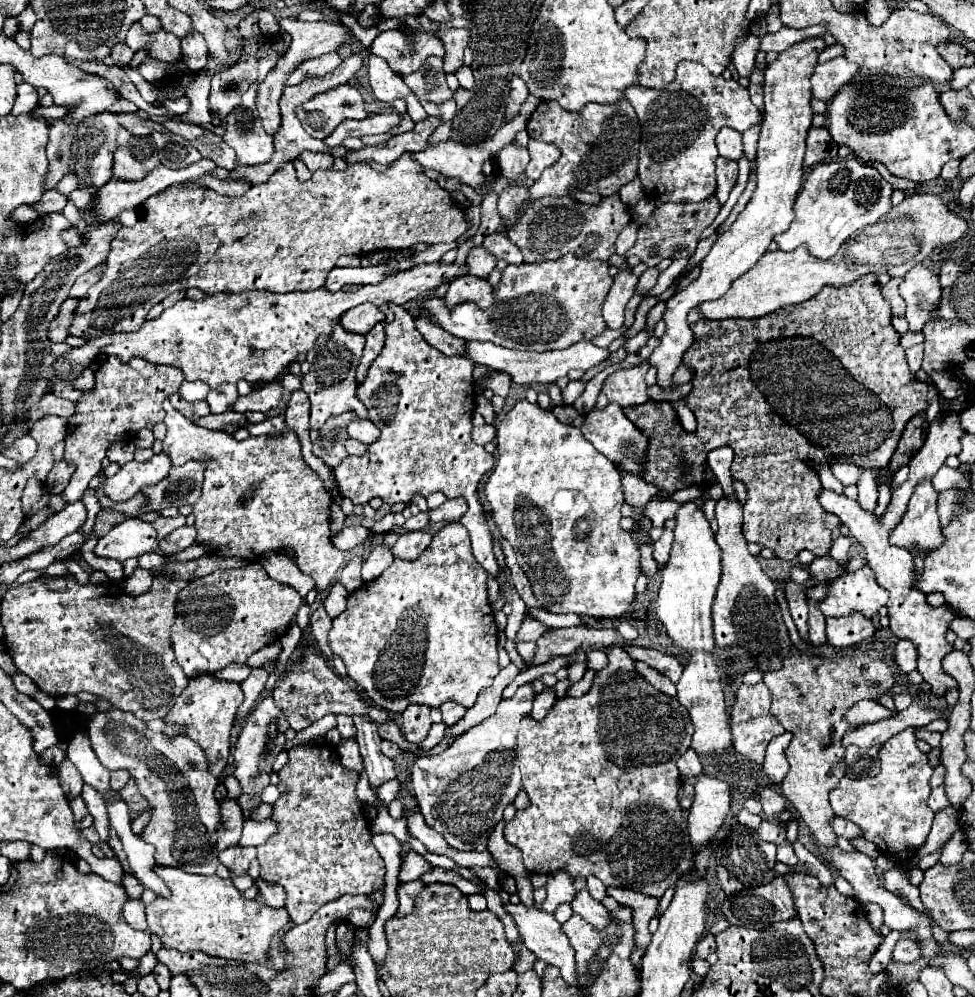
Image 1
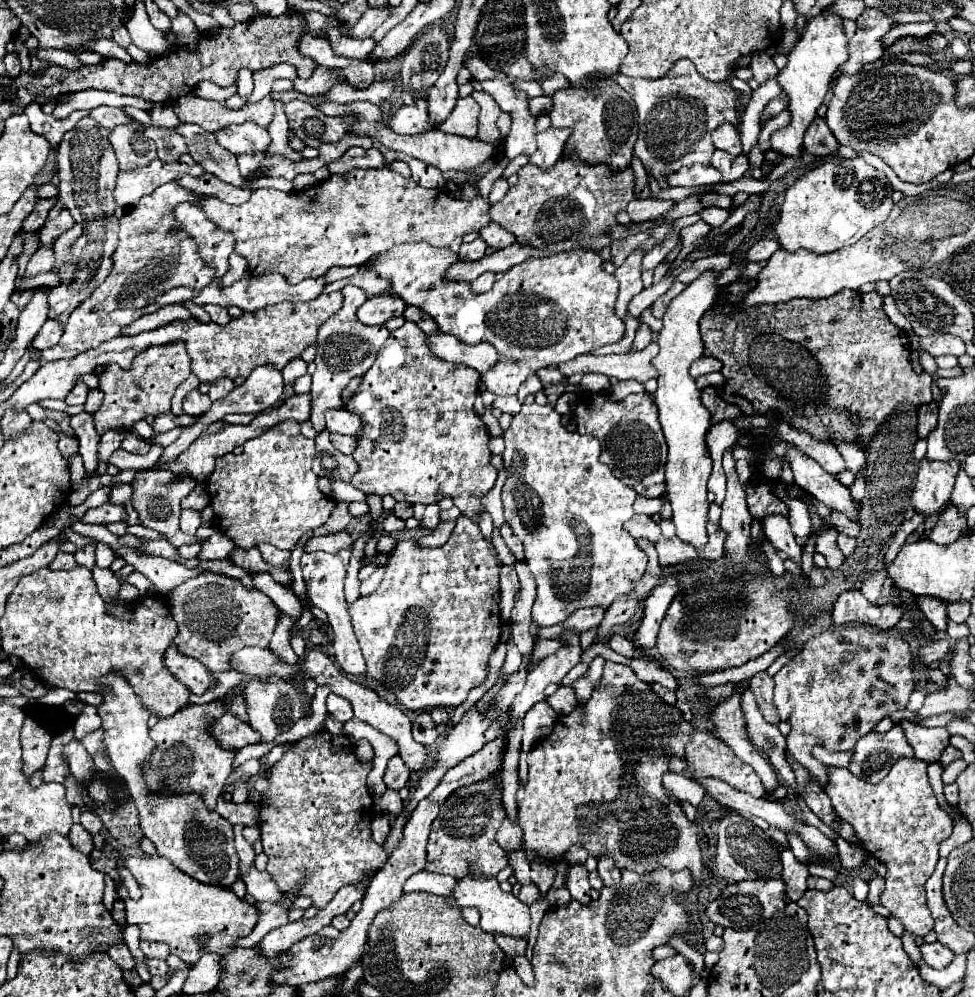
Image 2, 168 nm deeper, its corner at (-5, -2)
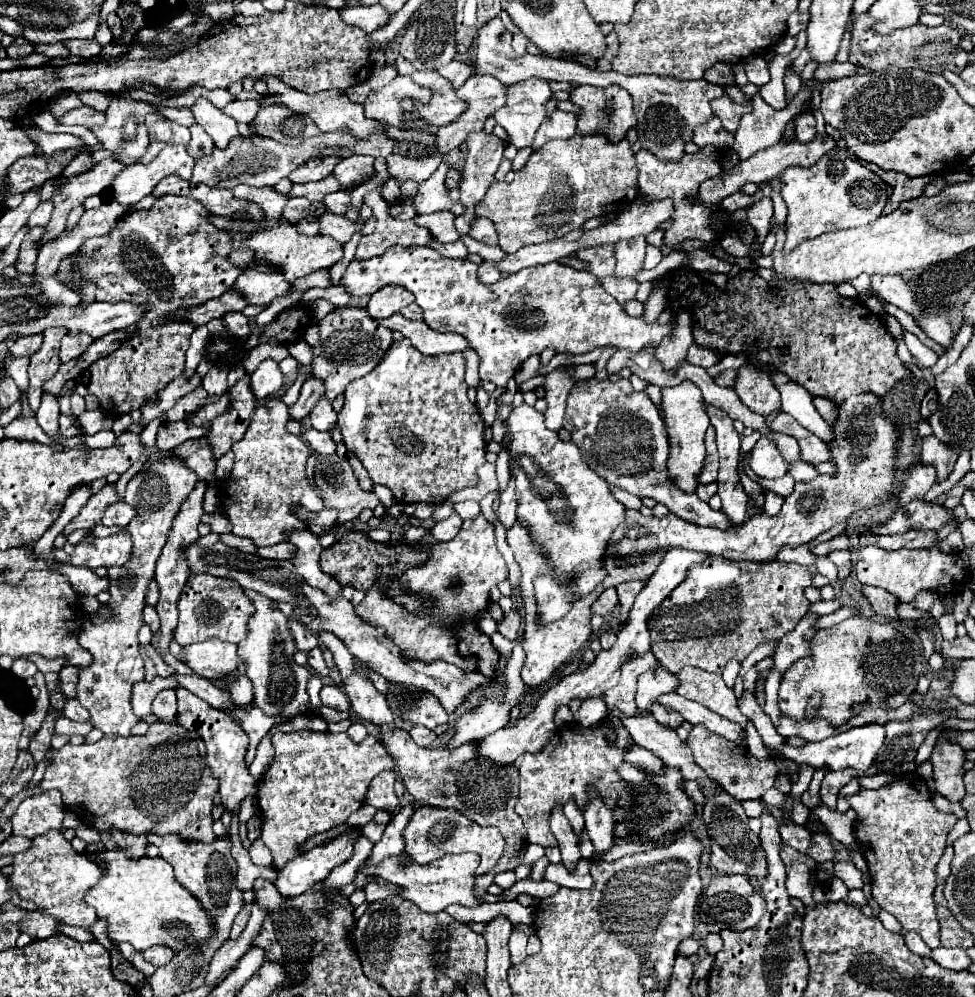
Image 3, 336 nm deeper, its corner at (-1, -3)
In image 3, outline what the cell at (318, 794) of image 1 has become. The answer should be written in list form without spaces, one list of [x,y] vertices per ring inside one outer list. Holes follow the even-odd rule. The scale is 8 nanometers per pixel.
[[[298,730],[298,732],[276,732],[272,736],[274,744],[274,762],[268,768],[268,772],[258,782],[258,808],[262,812],[262,840],[272,850],[274,866],[282,868],[288,860],[298,856],[300,844],[306,842],[306,838],[328,832],[330,828],[344,824],[344,820],[356,812],[360,806],[364,806],[364,798],[368,792],[368,786],[372,778],[376,778],[378,772],[392,770],[394,760],[382,746],[378,736],[368,734],[360,744],[352,742],[348,734],[332,734],[332,732],[312,732],[312,730]],[[322,786],[328,786],[328,792],[320,790]]]

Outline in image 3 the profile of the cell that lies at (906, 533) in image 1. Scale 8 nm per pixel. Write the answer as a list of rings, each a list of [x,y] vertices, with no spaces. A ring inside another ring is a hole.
[[[932,434],[924,438],[924,442],[922,442],[922,462],[932,464],[936,468],[938,482],[942,482],[952,472],[956,458],[958,458],[958,454],[948,444],[938,442],[938,438],[934,438]]]

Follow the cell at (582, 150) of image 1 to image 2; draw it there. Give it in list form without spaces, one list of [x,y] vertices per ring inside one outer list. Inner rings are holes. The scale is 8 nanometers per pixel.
[[[604,81],[598,91],[586,89],[560,89],[552,97],[550,111],[552,127],[568,127],[572,135],[566,141],[564,159],[578,155],[580,161],[588,165],[606,165],[610,171],[624,171],[630,167],[634,157],[634,143],[638,137],[636,105],[632,97],[616,83]]]

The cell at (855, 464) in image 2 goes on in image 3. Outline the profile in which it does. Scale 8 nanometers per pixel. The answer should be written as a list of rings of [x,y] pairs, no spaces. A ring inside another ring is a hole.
[[[772,374],[772,382],[782,396],[784,412],[794,416],[804,428],[808,428],[820,440],[824,440],[824,442],[834,440],[834,432],[830,428],[830,424],[824,422],[824,418],[816,412],[816,408],[812,404],[812,396],[806,394],[806,390],[802,390],[802,386],[798,386],[796,382],[790,382],[790,378],[786,378],[786,374]]]

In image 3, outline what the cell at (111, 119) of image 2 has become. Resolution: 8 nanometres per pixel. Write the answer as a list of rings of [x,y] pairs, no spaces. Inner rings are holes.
[[[80,106],[80,108],[74,108],[70,112],[66,112],[64,116],[56,118],[56,122],[60,124],[80,124],[80,126],[98,126],[104,122],[104,114],[102,112],[96,112],[94,108],[88,108],[88,106]]]

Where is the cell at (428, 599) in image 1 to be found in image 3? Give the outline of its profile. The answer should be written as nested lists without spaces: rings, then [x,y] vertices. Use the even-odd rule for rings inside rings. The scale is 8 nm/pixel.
[[[480,514],[474,520],[464,520],[462,530],[454,540],[436,544],[422,542],[416,548],[428,550],[430,558],[418,568],[408,568],[398,578],[398,584],[422,596],[432,596],[432,602],[426,606],[426,610],[406,612],[400,604],[386,596],[382,584],[374,584],[366,592],[362,604],[356,606],[356,614],[372,626],[386,628],[388,636],[402,646],[408,658],[418,658],[422,662],[444,660],[460,666],[466,672],[476,672],[476,656],[462,658],[458,654],[458,640],[452,634],[452,626],[464,616],[482,614],[488,608],[490,588],[508,578],[506,562],[496,548],[494,526],[484,518],[484,514]]]

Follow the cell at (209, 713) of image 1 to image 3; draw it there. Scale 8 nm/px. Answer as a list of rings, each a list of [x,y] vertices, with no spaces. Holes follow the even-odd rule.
[[[150,724],[144,736],[116,736],[108,734],[96,744],[72,746],[66,744],[60,750],[48,750],[46,760],[50,762],[40,782],[42,790],[56,788],[62,794],[64,806],[74,812],[80,820],[92,824],[100,832],[112,828],[128,834],[178,834],[188,842],[214,842],[212,832],[212,798],[218,792],[218,780],[212,778],[206,766],[206,746],[202,740],[166,744],[166,724]]]

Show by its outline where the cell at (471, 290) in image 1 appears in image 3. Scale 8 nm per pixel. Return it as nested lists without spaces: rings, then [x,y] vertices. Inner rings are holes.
[[[482,262],[478,268],[478,278],[484,284],[494,284],[496,280],[500,280],[500,270],[494,262]]]

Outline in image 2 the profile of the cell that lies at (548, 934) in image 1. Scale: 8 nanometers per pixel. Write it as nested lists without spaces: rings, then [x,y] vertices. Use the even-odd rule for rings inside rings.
[[[476,877],[458,879],[458,885],[450,893],[450,897],[456,899],[458,907],[476,907],[480,911],[480,927],[484,931],[498,933],[498,935],[510,935],[516,939],[530,937],[530,925],[532,925],[530,923],[530,907],[524,905],[512,893],[504,893],[494,877],[492,879],[476,879]]]

